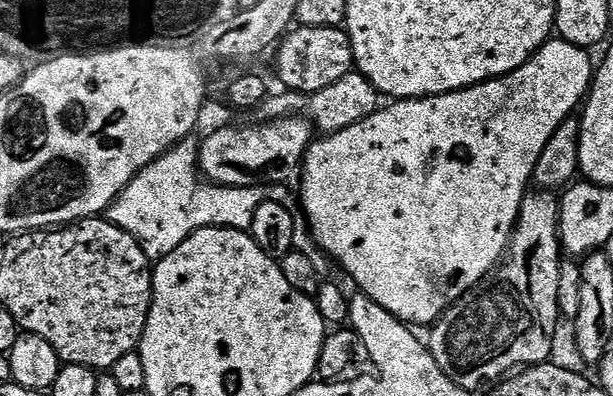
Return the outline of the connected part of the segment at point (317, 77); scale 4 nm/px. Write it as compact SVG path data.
M298 26L287 33L277 50L279 80L286 85L283 87L287 91L297 92L303 96L320 92L320 88L328 88L328 84L336 84L340 76L355 69L350 37L342 28Z

